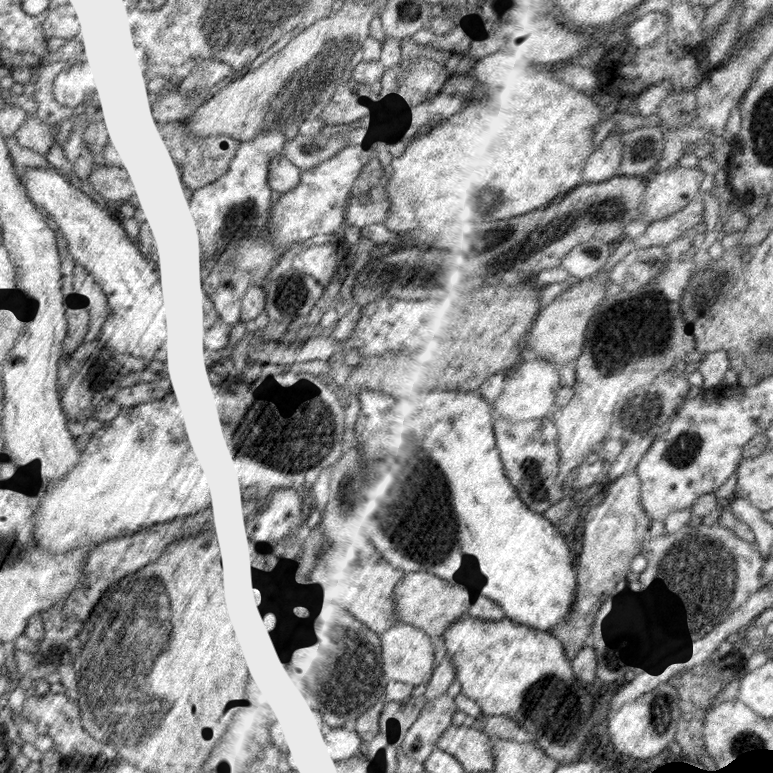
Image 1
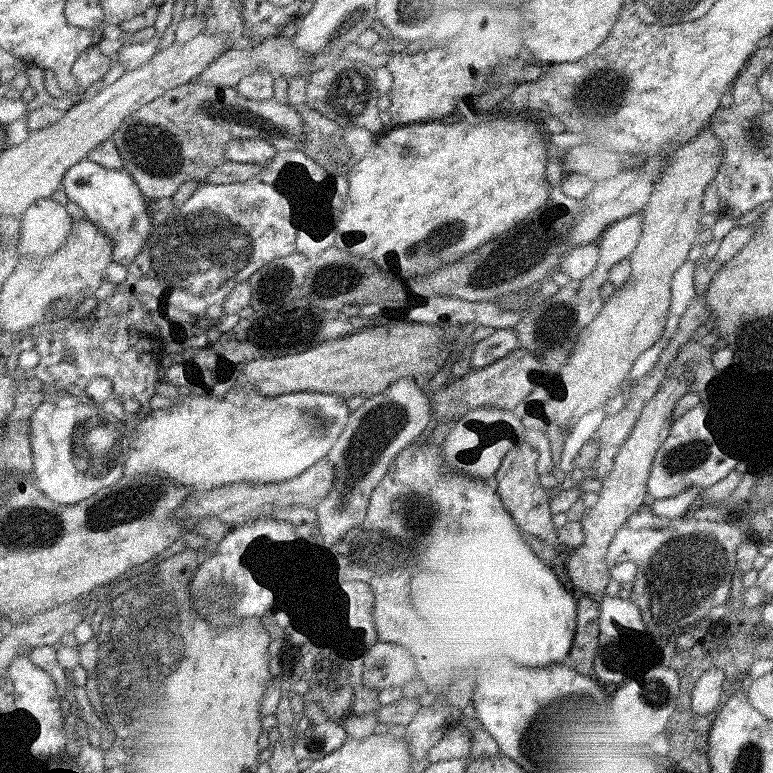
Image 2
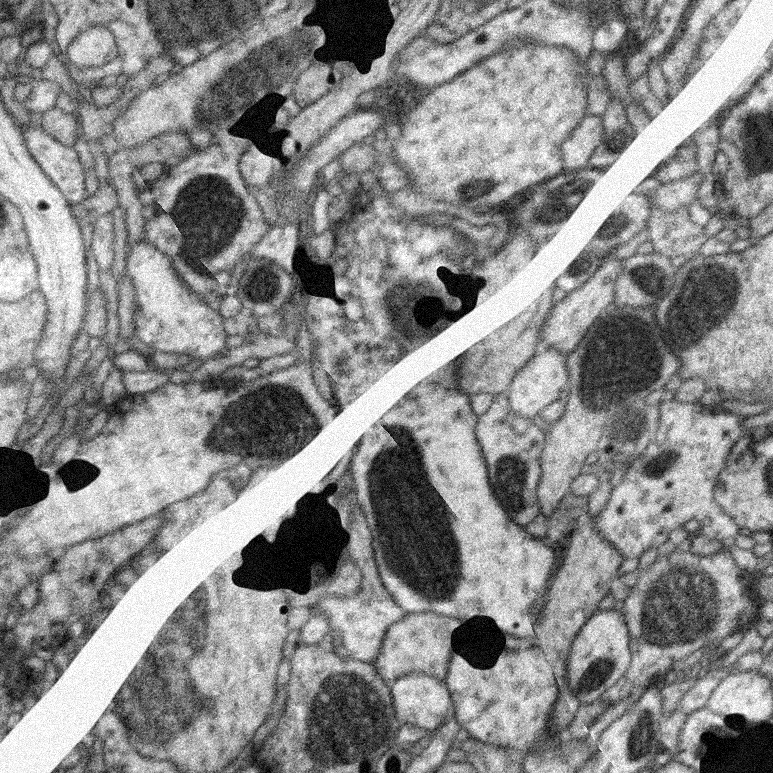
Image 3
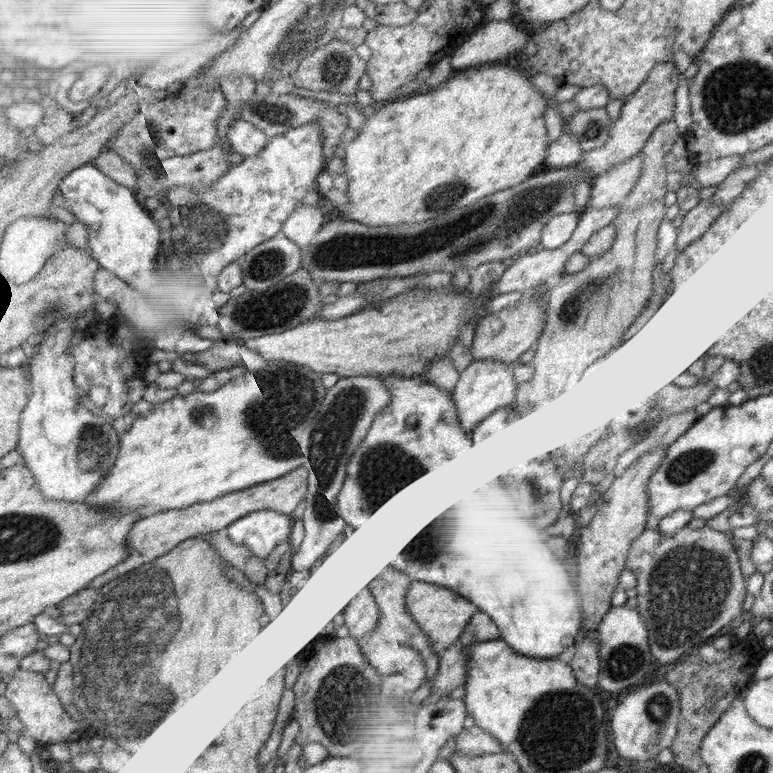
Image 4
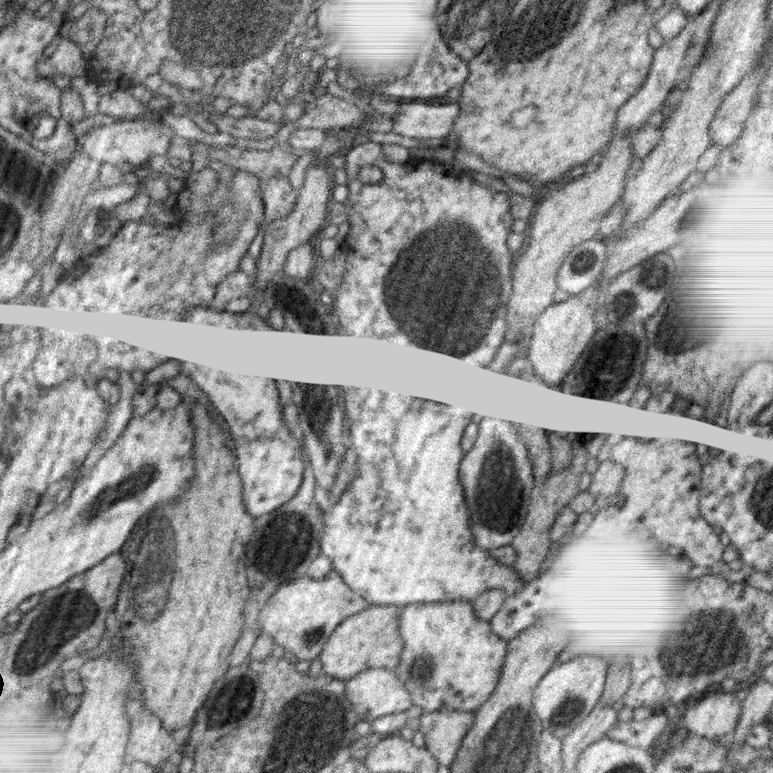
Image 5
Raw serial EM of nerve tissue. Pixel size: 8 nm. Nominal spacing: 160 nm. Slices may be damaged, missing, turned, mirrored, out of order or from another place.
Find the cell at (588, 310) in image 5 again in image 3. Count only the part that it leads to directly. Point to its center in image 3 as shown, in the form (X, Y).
(538, 385)

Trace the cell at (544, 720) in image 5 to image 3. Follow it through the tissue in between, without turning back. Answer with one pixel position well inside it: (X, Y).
(599, 655)

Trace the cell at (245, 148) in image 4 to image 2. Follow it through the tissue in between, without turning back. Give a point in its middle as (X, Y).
(244, 150)

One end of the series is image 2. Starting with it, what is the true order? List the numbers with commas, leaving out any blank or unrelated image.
2, 4, 1, 3, 5

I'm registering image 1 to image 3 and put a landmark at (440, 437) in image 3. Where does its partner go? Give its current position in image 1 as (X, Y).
(450, 428)

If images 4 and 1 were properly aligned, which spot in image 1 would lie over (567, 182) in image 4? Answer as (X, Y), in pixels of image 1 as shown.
(598, 204)

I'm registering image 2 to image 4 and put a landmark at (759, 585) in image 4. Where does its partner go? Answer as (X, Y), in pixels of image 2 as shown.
(749, 581)

